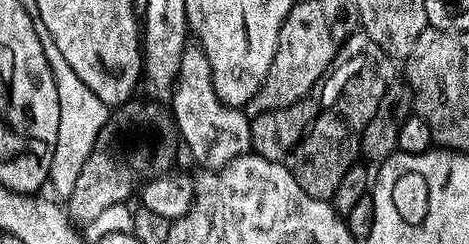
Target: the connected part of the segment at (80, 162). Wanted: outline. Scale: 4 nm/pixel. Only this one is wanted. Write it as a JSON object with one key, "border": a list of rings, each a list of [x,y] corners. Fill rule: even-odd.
{"border":[[[39,28],[41,46],[45,50],[45,58],[55,75],[57,82],[57,102],[61,106],[61,118],[57,122],[57,150],[53,150],[53,162],[51,163],[51,175],[49,177],[49,188],[56,192],[59,198],[66,198],[73,194],[73,182],[77,182],[77,174],[81,174],[81,166],[85,166],[85,158],[95,151],[97,134],[107,125],[109,119],[109,106],[77,78],[73,66],[65,62],[65,54],[57,50],[49,30]]]}

